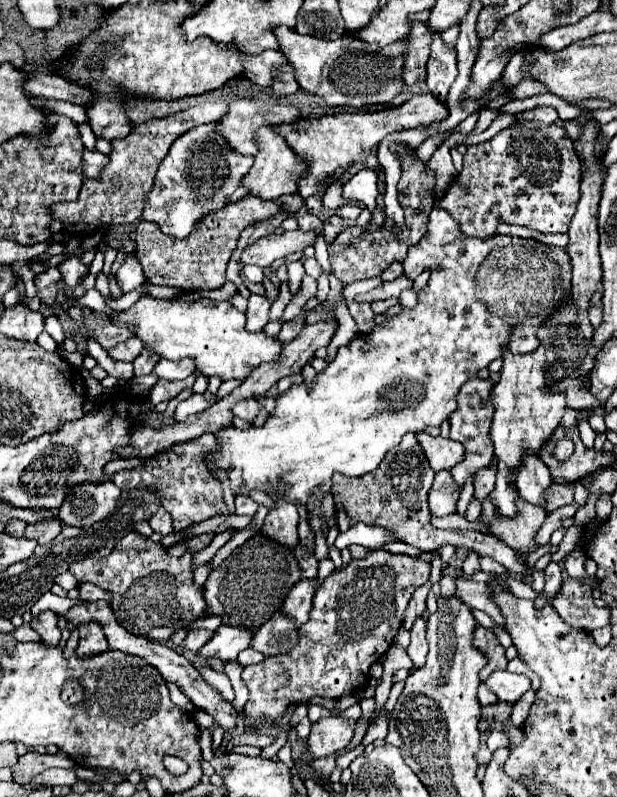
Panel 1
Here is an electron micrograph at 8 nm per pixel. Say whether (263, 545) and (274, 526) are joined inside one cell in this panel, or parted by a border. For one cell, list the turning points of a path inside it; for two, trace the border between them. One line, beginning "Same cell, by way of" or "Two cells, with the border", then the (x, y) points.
Two cells, with the border (262, 531), (262, 533), (265, 533), (267, 536), (273, 537), (273, 540), (278, 540), (281, 544), (289, 545), (289, 548), (294, 549)

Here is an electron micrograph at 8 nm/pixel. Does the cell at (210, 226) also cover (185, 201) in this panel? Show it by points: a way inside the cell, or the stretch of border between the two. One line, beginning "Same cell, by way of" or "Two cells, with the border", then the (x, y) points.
Two cells, with the border (140, 219), (158, 224), (159, 228), (169, 236), (186, 238), (190, 236), (190, 233), (195, 232), (205, 216), (222, 210), (228, 203)

